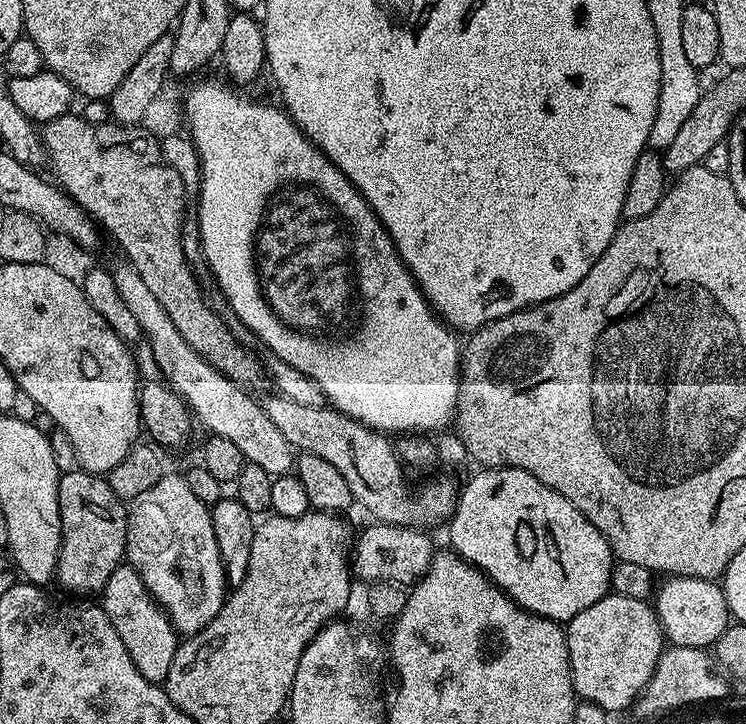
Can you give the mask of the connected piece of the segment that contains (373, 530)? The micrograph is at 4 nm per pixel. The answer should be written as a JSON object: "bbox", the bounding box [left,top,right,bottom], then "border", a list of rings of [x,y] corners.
{"bbox":[351,522,435,586],"border":[[[374,522],[364,529],[357,542],[352,546],[351,567],[357,579],[364,579],[368,584],[393,583],[410,586],[424,576],[432,564],[435,547],[421,529],[400,527],[397,524]]]}

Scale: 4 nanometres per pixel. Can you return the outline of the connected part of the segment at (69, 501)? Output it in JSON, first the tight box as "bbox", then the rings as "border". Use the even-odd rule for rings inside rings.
{"bbox":[55,470,128,593],"border":[[[83,470],[63,473],[58,486],[58,506],[62,518],[62,542],[60,557],[56,567],[55,579],[68,592],[103,593],[110,574],[125,559],[124,547],[128,541],[128,509],[125,501],[110,490],[107,479],[103,475],[93,474]]]}

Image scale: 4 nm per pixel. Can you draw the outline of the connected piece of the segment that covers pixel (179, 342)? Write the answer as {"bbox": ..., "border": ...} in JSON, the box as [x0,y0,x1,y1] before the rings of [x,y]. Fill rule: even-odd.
{"bbox":[111,262,295,478],"border":[[[121,262],[117,268],[113,267],[111,269],[112,277],[114,278],[114,286],[118,286],[118,294],[122,294],[122,302],[126,302],[126,306],[130,310],[130,314],[134,314],[138,318],[138,322],[140,323],[140,331],[142,333],[143,339],[148,343],[150,349],[153,350],[154,360],[163,376],[163,379],[167,381],[169,387],[172,388],[182,400],[187,404],[188,408],[193,412],[193,415],[208,428],[208,432],[212,433],[213,435],[229,438],[230,442],[234,443],[234,446],[241,450],[244,459],[247,463],[251,463],[254,465],[258,465],[262,467],[262,470],[266,470],[273,478],[277,476],[287,475],[295,465],[295,453],[294,450],[288,442],[286,442],[286,438],[283,437],[281,433],[278,431],[278,426],[274,425],[274,422],[270,421],[270,418],[267,417],[266,412],[262,410],[260,404],[254,399],[252,400],[249,396],[251,396],[247,391],[239,388],[239,385],[233,383],[232,380],[228,380],[221,374],[221,372],[216,369],[214,366],[210,366],[206,363],[200,355],[195,352],[190,346],[190,342],[186,342],[186,338],[182,338],[182,334],[178,334],[178,329],[175,328],[174,322],[170,322],[170,314],[166,314],[166,310],[162,310],[162,305],[159,304],[158,298],[154,298],[154,293],[150,291],[149,288],[146,286],[146,282],[142,282],[142,278],[138,274],[138,270],[134,270],[134,266],[127,262]]]}

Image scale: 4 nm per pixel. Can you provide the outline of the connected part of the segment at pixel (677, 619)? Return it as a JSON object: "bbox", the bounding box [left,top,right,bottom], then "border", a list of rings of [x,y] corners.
{"bbox":[654,576,730,649],"border":[[[673,576],[655,589],[654,607],[667,643],[672,646],[711,649],[730,625],[724,589],[716,580],[693,576]]]}

